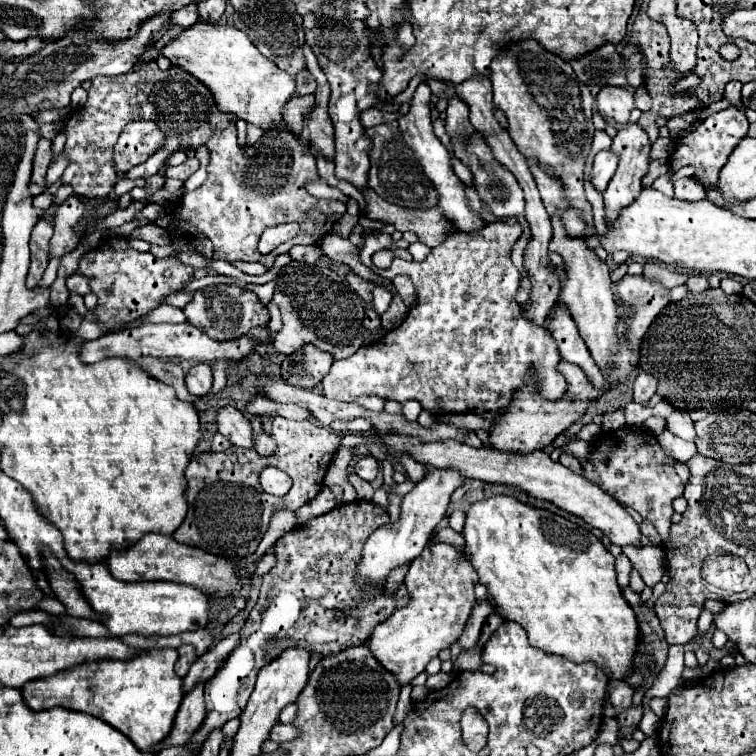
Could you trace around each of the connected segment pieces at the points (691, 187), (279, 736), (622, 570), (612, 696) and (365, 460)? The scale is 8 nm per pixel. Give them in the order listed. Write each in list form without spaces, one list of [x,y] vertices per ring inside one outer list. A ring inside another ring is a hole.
[[[680,178],[674,182],[674,198],[694,202],[694,200],[704,200],[706,192],[704,186],[694,178]]]
[[[276,722],[276,726],[270,730],[270,740],[272,742],[286,742],[290,738],[296,738],[296,734],[298,734],[298,730],[292,724]]]
[[[620,554],[620,556],[616,558],[616,576],[618,576],[618,586],[620,586],[620,588],[626,588],[626,586],[628,586],[630,570],[632,570],[632,564],[630,564],[628,556]]]
[[[610,680],[608,700],[612,702],[612,706],[616,708],[618,714],[622,714],[624,710],[628,710],[632,706],[632,694],[634,694],[634,690],[628,684],[624,684],[622,680]]]
[[[362,456],[356,462],[356,474],[366,482],[372,482],[378,476],[378,472],[380,472],[380,468],[378,468],[378,462],[374,456]]]

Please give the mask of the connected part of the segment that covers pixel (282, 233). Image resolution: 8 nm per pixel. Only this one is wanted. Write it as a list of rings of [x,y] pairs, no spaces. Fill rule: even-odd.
[[[290,222],[290,224],[278,224],[272,228],[266,228],[264,234],[260,236],[260,244],[258,244],[258,252],[260,254],[268,254],[272,252],[278,244],[294,238],[298,234],[298,224]]]

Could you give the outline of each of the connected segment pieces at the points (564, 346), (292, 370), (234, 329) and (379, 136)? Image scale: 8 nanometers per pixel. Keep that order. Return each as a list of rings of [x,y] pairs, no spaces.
[[[554,306],[552,314],[554,314],[554,318],[552,318],[548,330],[554,336],[554,340],[558,342],[558,350],[560,350],[562,360],[580,366],[584,370],[584,374],[588,374],[588,380],[596,388],[600,388],[600,390],[606,388],[604,376],[600,374],[598,366],[594,364],[594,360],[592,360],[592,356],[590,356],[584,340],[580,338],[578,328],[576,328],[572,316],[568,314],[568,310],[562,310],[562,308]]]
[[[302,346],[282,360],[282,378],[294,386],[314,388],[328,374],[332,360],[334,358],[328,352],[320,352],[318,346]]]
[[[214,284],[214,286],[206,286],[202,290],[196,290],[192,300],[182,310],[192,326],[204,330],[214,340],[240,338],[250,328],[270,322],[268,308],[258,300],[258,296],[250,290],[242,290],[236,284]]]
[[[388,122],[380,126],[372,126],[366,130],[366,136],[372,140],[370,150],[370,172],[368,172],[368,186],[372,186],[382,198],[396,206],[406,208],[432,208],[436,206],[436,190],[432,188],[432,182],[422,172],[418,160],[414,158],[412,150],[406,146],[398,124]]]

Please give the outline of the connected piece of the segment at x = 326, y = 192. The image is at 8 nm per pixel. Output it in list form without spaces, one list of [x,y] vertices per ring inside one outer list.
[[[322,178],[316,180],[316,182],[308,182],[306,186],[308,186],[308,192],[310,192],[312,196],[316,196],[316,198],[334,198],[334,200],[342,200],[342,202],[348,200],[348,196],[344,196],[338,188],[328,186]]]

